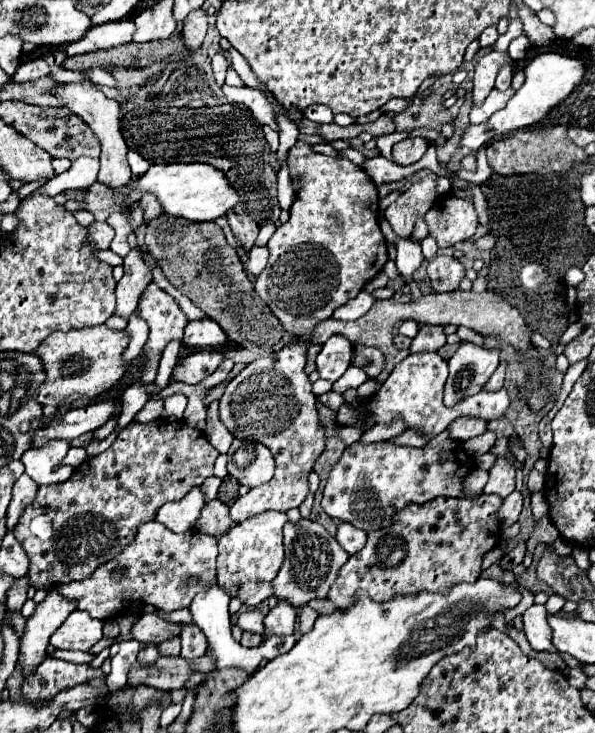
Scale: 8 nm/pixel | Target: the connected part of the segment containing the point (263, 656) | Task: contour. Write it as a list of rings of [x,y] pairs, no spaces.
[[[213,585],[207,591],[207,597],[195,597],[191,603],[191,613],[193,613],[193,621],[195,625],[205,633],[209,649],[217,655],[217,669],[225,669],[225,667],[239,667],[245,671],[255,671],[261,661],[271,661],[277,655],[283,655],[287,651],[293,649],[293,645],[297,643],[295,635],[275,635],[275,637],[267,637],[259,647],[243,647],[241,643],[237,643],[231,635],[231,615],[229,615],[229,601],[231,597],[227,597],[227,593],[219,587]]]

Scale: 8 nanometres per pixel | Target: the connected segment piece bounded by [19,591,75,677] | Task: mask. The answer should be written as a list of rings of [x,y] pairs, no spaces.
[[[49,591],[47,599],[45,599],[43,603],[37,605],[35,615],[33,615],[31,619],[27,619],[27,633],[23,635],[21,647],[19,647],[19,667],[23,669],[25,677],[27,677],[27,675],[29,675],[29,673],[47,657],[45,647],[47,647],[47,643],[49,643],[49,637],[61,627],[61,623],[67,619],[67,615],[73,613],[73,609],[75,609],[73,603],[75,603],[75,601],[65,601],[59,593]]]

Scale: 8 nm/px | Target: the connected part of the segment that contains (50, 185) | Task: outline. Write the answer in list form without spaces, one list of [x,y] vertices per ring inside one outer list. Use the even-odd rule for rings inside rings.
[[[75,159],[69,167],[69,171],[53,177],[51,181],[47,181],[39,191],[55,197],[57,193],[69,191],[69,189],[83,189],[85,185],[91,185],[97,179],[97,171],[99,171],[99,161],[97,159]]]

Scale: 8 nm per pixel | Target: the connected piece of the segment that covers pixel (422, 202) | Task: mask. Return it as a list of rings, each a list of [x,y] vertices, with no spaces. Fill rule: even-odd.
[[[429,175],[419,183],[413,183],[411,189],[403,191],[401,197],[385,209],[385,217],[391,223],[395,235],[411,237],[417,217],[423,217],[435,203],[435,199],[435,175]]]

